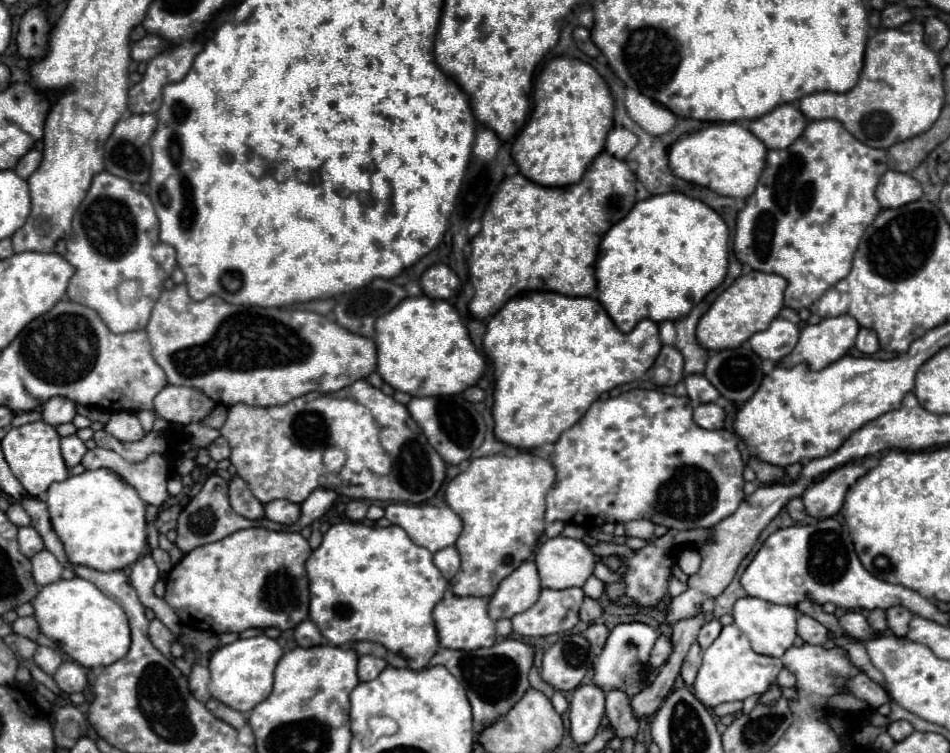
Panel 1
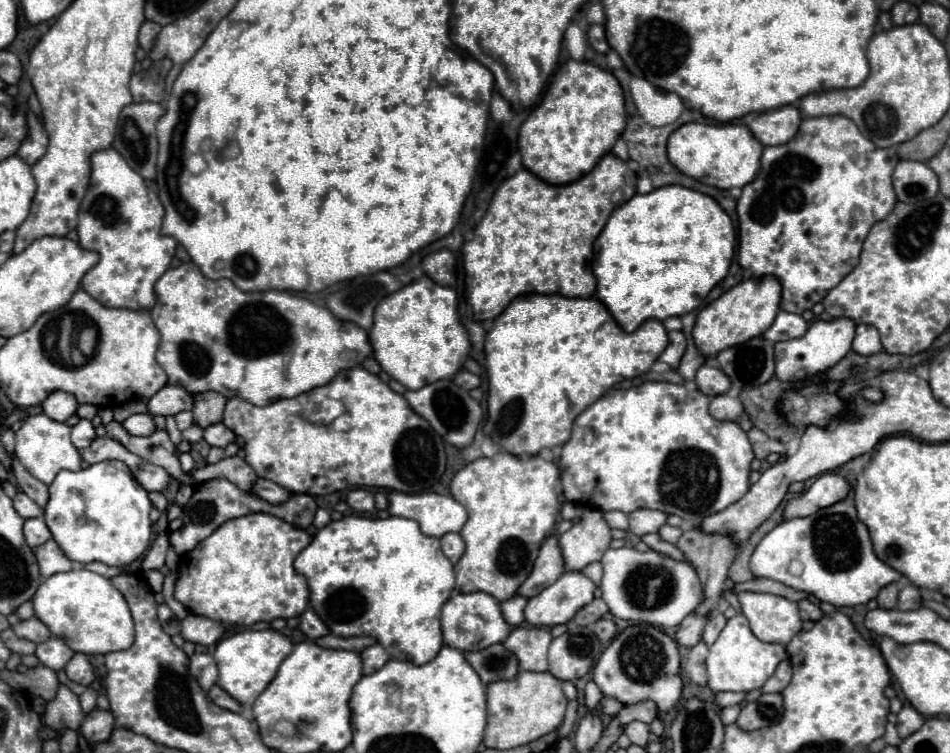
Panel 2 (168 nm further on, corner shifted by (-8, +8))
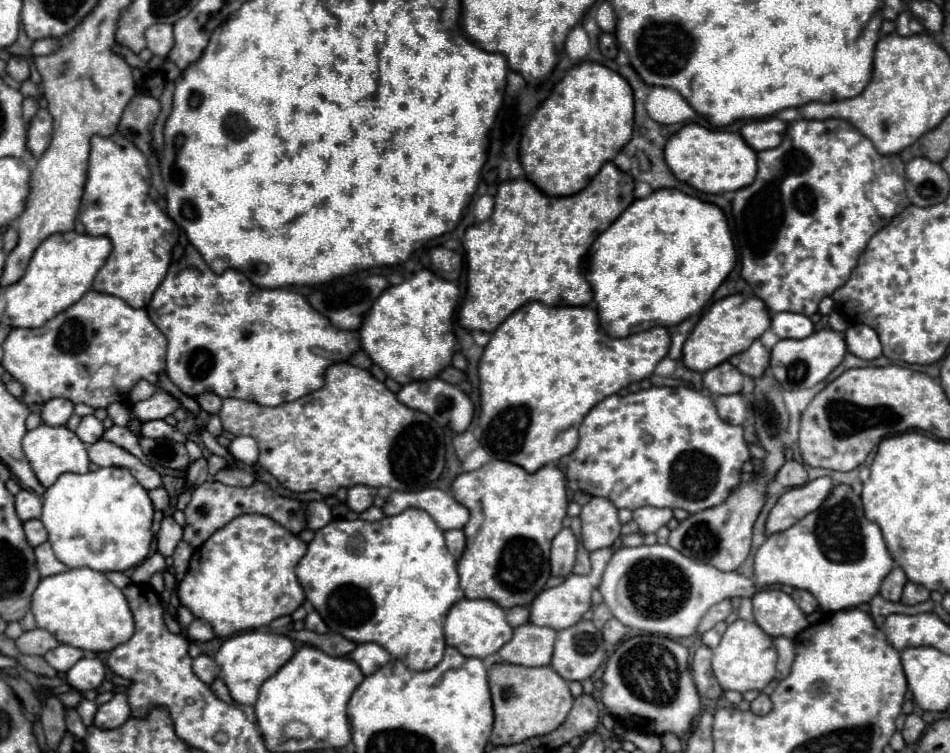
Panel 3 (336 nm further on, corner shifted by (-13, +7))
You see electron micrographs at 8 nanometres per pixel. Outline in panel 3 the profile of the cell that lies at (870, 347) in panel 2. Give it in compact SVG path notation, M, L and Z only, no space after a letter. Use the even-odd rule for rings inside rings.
M854 324L844 332L846 338L846 348L858 358L864 360L874 360L882 354L882 344L872 328L866 324Z

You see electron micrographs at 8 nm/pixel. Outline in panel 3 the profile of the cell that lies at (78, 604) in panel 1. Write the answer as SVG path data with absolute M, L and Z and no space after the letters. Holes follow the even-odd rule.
M74 568L42 578L32 594L32 614L38 628L52 632L58 642L90 652L110 652L116 644L130 640L134 632L134 618L122 590L104 572L92 568Z

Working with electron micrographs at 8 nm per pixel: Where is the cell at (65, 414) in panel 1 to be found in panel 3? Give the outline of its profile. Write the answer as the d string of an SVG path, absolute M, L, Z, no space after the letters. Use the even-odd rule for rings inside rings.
M48 400L48 404L42 406L40 416L48 426L64 426L74 412L74 404L70 400Z

